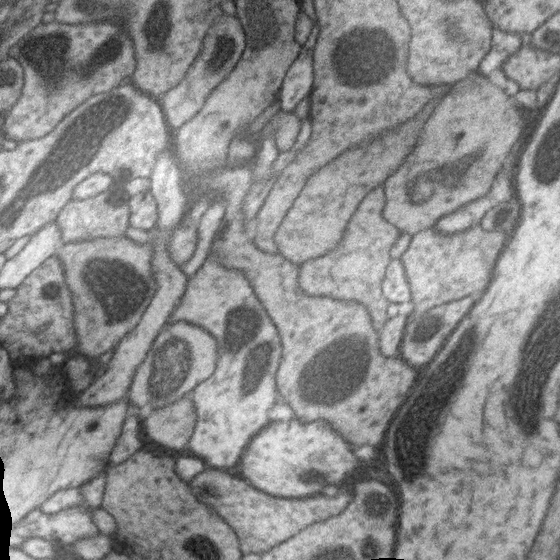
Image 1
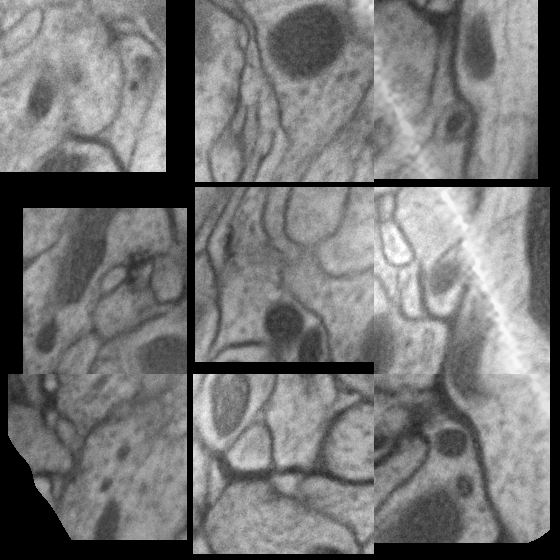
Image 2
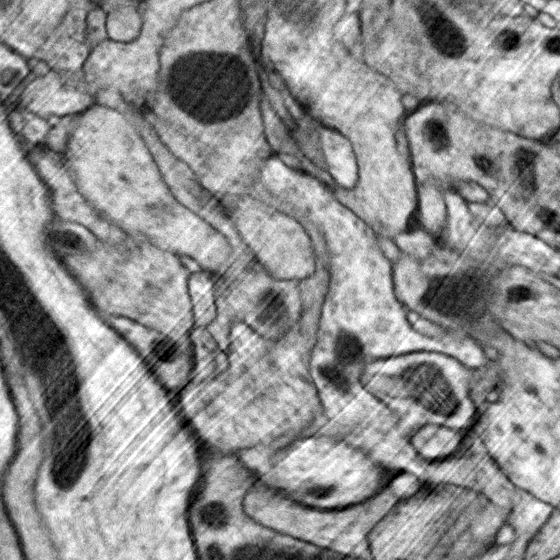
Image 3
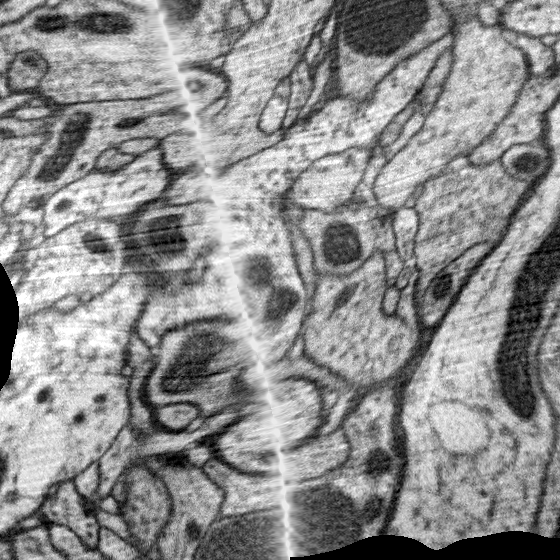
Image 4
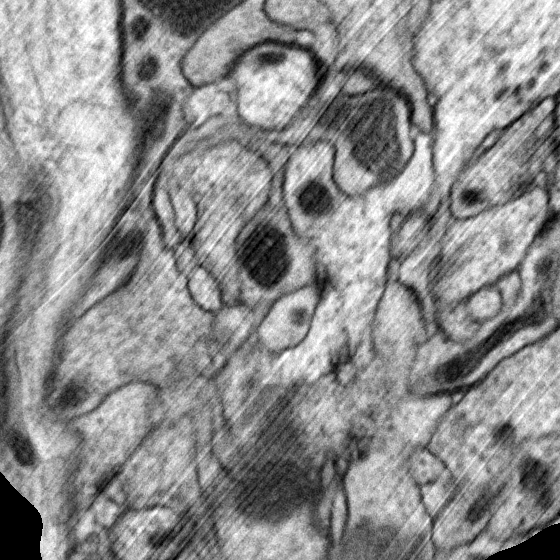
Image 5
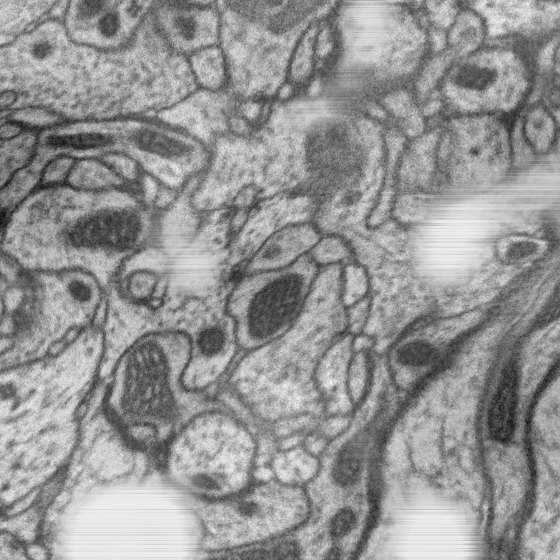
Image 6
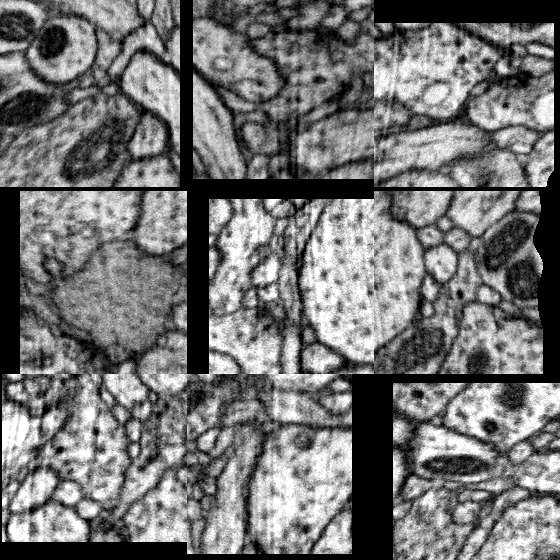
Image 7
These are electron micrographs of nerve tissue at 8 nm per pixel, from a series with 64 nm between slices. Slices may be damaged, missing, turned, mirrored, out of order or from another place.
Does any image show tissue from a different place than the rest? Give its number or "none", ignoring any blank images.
7

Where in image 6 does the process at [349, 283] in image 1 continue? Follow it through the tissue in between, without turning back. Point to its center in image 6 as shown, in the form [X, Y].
[268, 301]

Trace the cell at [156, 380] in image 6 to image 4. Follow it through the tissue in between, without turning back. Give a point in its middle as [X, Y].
[198, 369]

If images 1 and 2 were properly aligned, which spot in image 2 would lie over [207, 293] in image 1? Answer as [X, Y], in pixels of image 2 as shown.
[240, 308]

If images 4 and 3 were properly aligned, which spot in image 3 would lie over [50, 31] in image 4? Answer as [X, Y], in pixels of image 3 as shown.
[552, 52]

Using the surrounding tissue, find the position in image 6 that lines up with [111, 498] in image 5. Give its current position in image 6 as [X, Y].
[527, 142]

